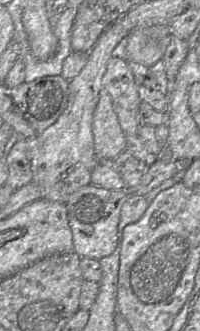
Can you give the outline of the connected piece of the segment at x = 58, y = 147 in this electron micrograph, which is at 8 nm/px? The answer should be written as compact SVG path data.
M116 23L108 26L89 51L87 62L80 73L69 83L67 106L55 123L34 138L23 138L30 150L32 182L42 191L43 198L65 204L80 188L91 184L95 164L92 121L95 107L103 89L102 77L111 53L124 36L119 34Z

